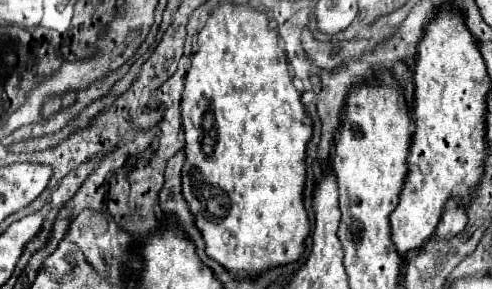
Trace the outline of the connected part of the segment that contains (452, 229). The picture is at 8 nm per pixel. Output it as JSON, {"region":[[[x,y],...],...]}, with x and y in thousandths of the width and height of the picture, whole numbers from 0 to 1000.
{"region":[[[913,692],[909,727],[884,796],[884,817],[888,824],[921,824],[945,789],[945,775],[949,775],[949,734],[937,727],[933,706],[921,706],[921,692]]]}

